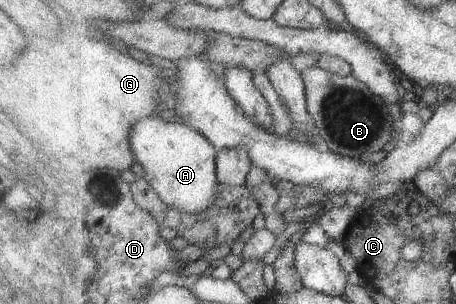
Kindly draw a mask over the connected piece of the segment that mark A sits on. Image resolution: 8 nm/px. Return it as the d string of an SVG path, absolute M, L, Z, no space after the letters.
M161 117L145 118L133 126L131 144L146 179L156 189L158 201L182 213L196 215L207 212L215 204L220 183L216 168L219 149L197 129Z

